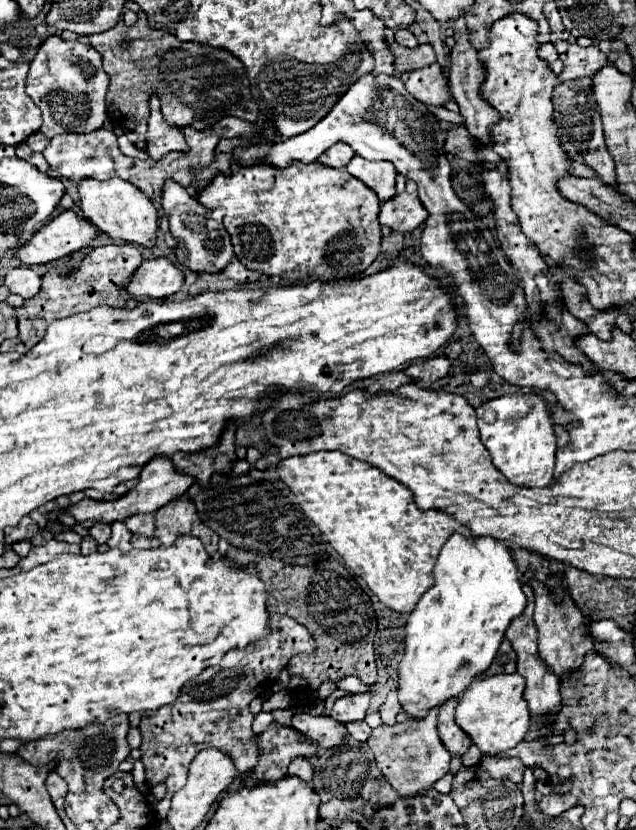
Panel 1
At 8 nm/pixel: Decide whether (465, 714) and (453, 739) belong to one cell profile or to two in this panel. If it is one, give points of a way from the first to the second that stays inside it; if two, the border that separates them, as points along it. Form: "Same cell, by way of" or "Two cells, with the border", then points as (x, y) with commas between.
Two cells, with the border (459, 697), (458, 707), (455, 711), (455, 721), (470, 736), (472, 743)

